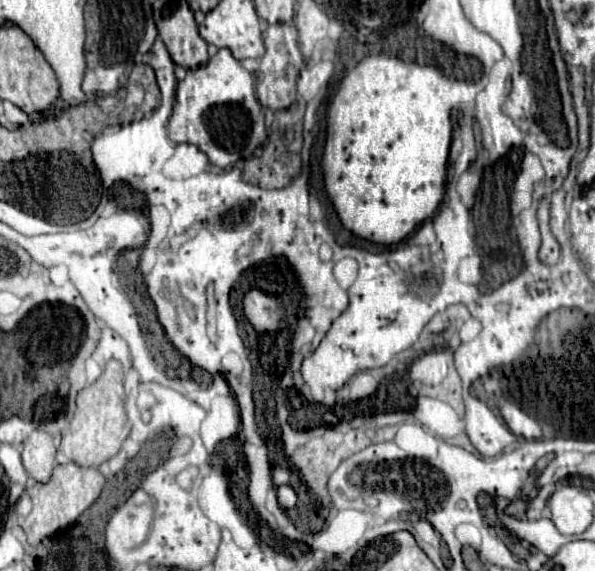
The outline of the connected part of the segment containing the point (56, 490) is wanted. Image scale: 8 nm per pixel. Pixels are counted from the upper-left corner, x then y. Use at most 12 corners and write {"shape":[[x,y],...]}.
{"shape":[[55,466],[21,518],[29,544],[73,524],[107,480],[97,468]]}

